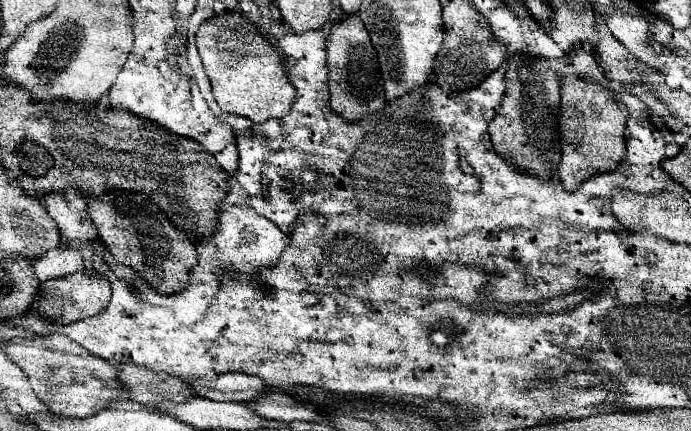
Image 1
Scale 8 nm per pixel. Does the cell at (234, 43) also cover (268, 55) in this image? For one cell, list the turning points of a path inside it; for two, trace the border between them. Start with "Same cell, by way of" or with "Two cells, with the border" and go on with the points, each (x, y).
Same cell, by way of (252, 49)

